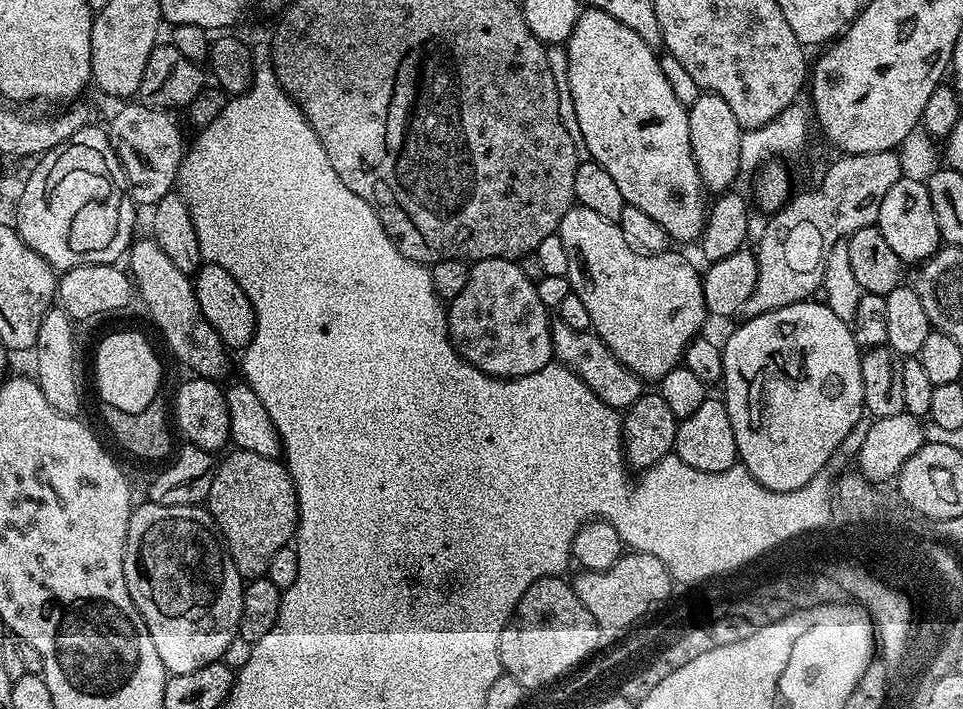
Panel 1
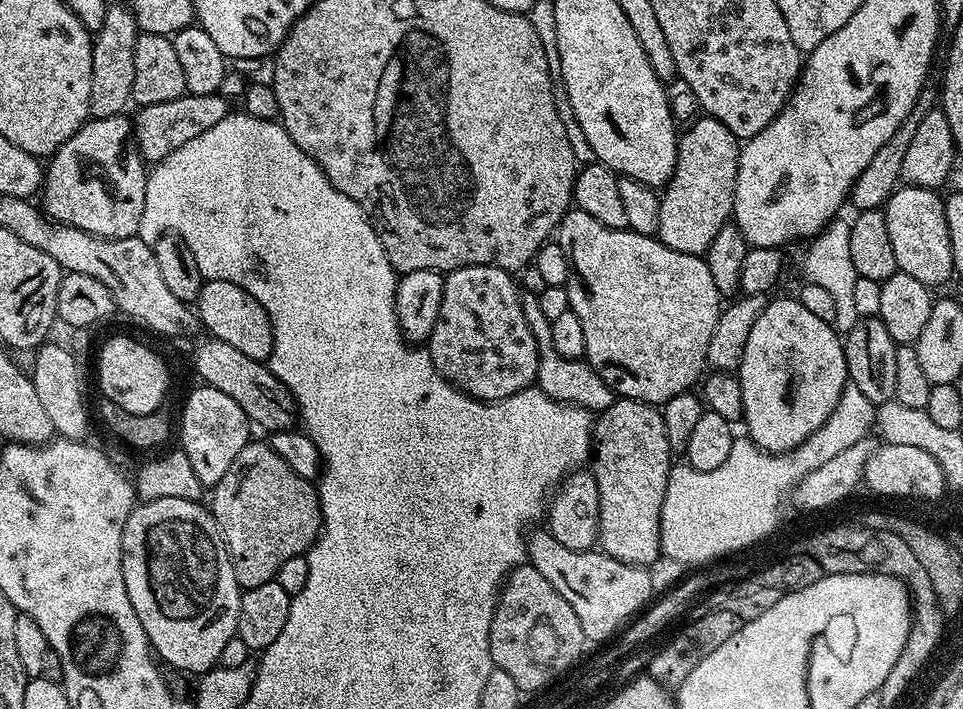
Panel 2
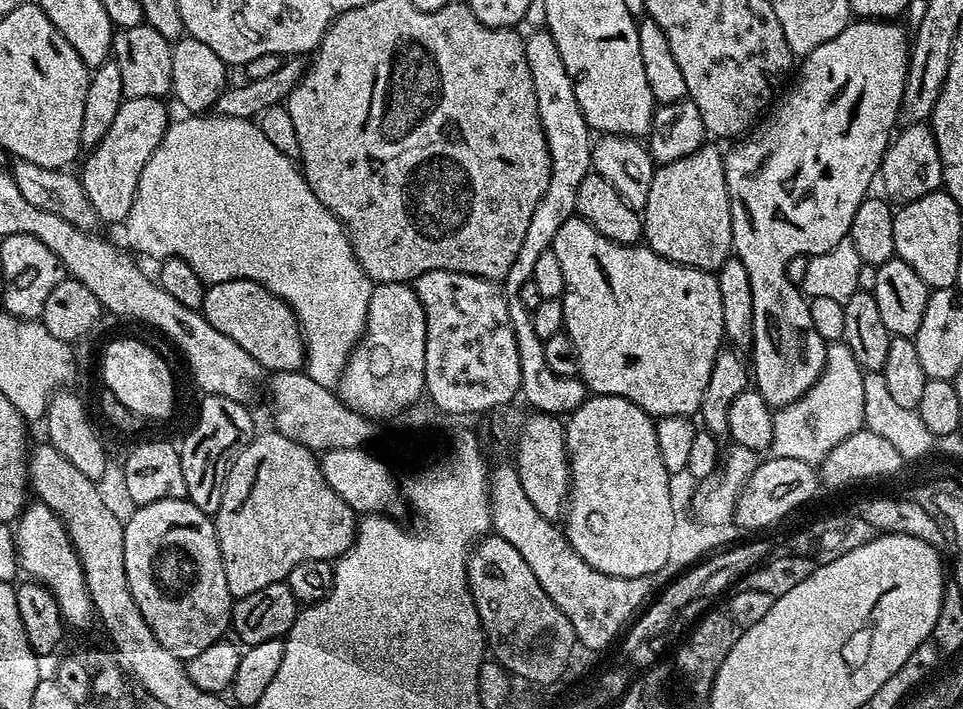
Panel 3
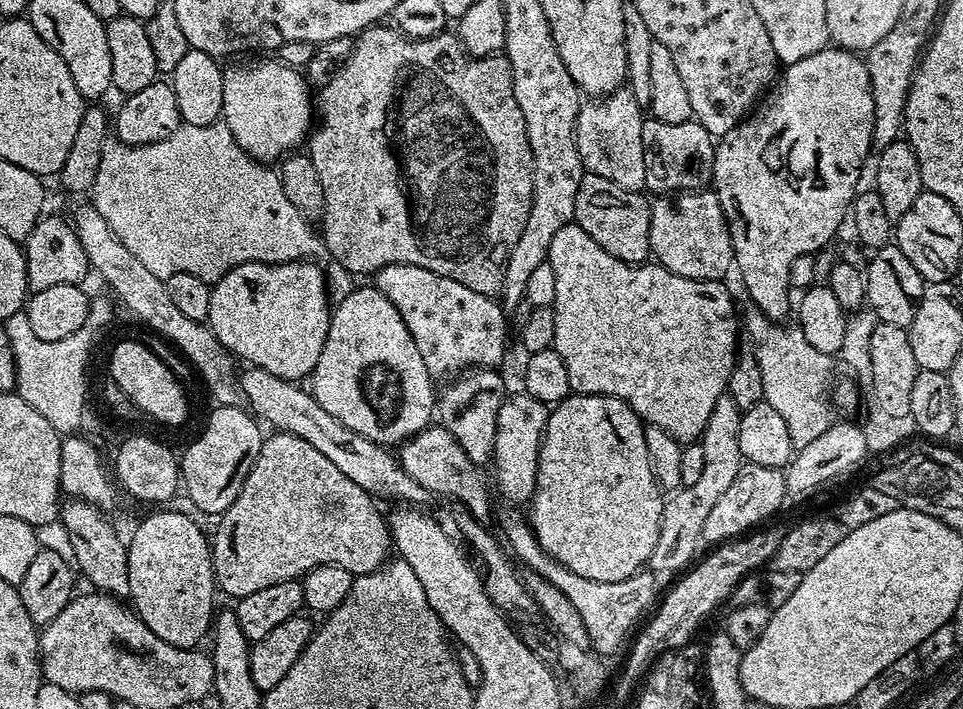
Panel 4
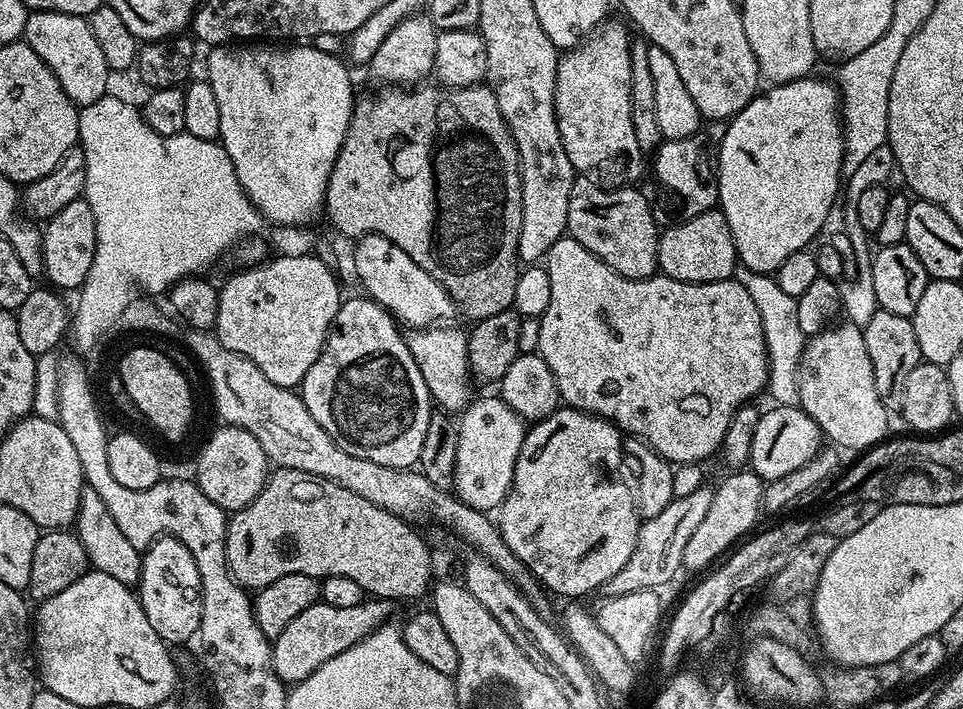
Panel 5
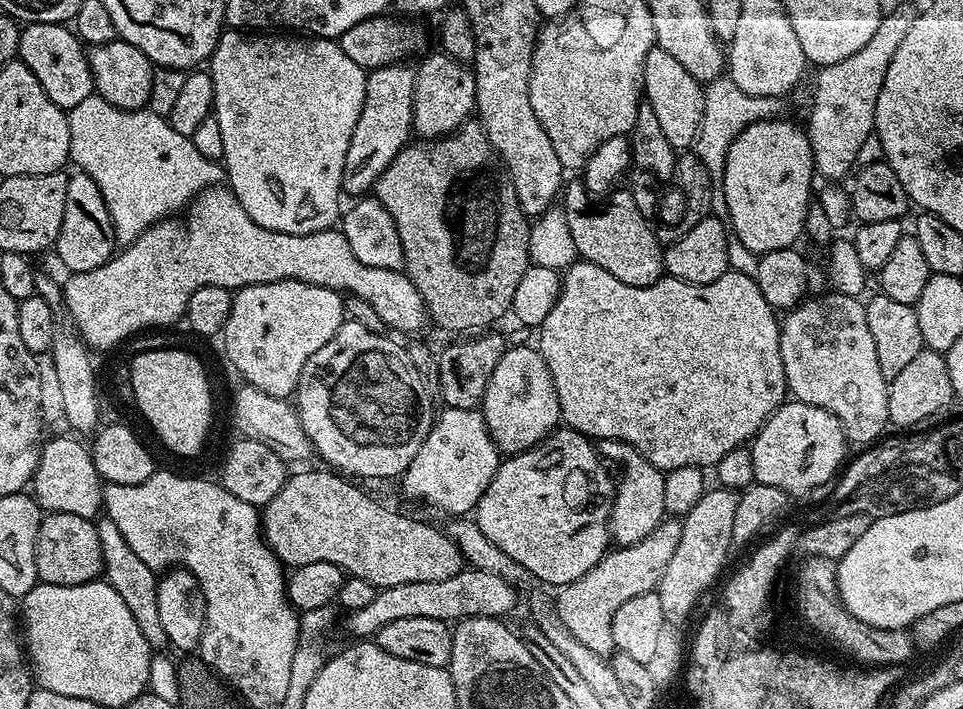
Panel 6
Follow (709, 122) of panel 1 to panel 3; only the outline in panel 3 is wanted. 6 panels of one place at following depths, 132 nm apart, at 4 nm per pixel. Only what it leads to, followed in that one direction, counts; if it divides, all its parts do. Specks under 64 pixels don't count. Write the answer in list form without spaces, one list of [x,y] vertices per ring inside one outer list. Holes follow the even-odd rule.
[[[705,142],[694,154],[657,167],[646,206],[642,209],[642,240],[651,252],[657,252],[670,262],[715,273],[733,255],[733,250],[724,156],[712,144],[715,143]]]

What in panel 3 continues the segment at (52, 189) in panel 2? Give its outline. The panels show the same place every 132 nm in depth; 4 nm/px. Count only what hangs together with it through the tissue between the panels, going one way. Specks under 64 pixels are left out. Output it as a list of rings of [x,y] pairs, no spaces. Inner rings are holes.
[[[161,97],[126,98],[118,106],[118,114],[106,138],[83,157],[84,169],[78,175],[86,192],[86,198],[94,206],[97,217],[108,224],[119,225],[130,214],[138,190],[138,178],[154,150],[162,142],[170,123],[168,108]]]

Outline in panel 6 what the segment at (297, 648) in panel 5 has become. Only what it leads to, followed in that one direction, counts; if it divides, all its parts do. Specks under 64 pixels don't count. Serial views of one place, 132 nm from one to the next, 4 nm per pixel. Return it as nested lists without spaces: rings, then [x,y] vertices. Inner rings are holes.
[[[466,566],[458,574],[454,574],[454,578],[442,578],[442,582],[402,582],[402,586],[381,588],[377,591],[375,598],[362,610],[347,613],[346,619],[348,619],[349,630],[356,635],[356,638],[372,638],[380,628],[397,621],[398,618],[434,618],[445,622],[455,622],[475,616],[504,618],[507,617],[507,612],[512,612],[516,608],[516,592],[517,589],[508,584],[506,578],[498,574],[490,574],[486,570]]]

